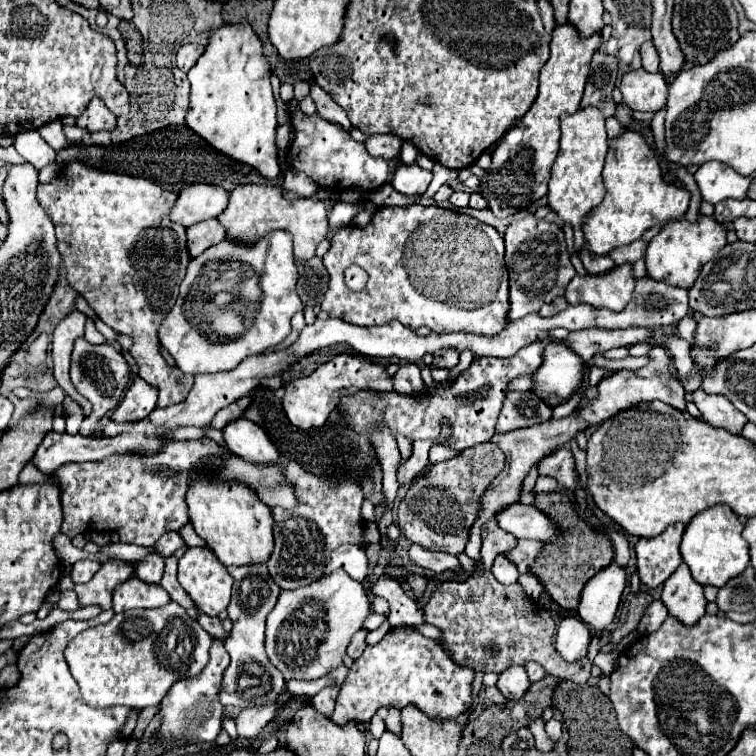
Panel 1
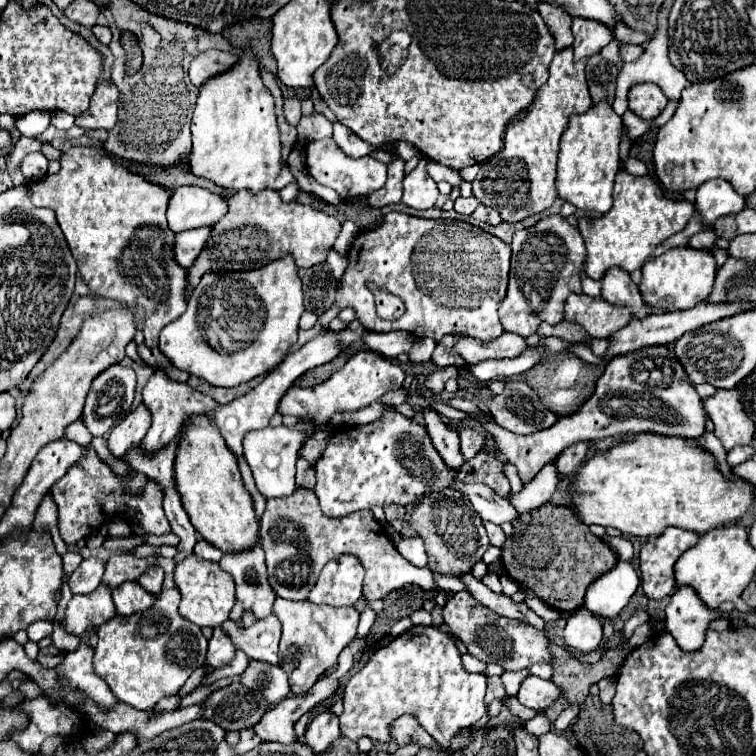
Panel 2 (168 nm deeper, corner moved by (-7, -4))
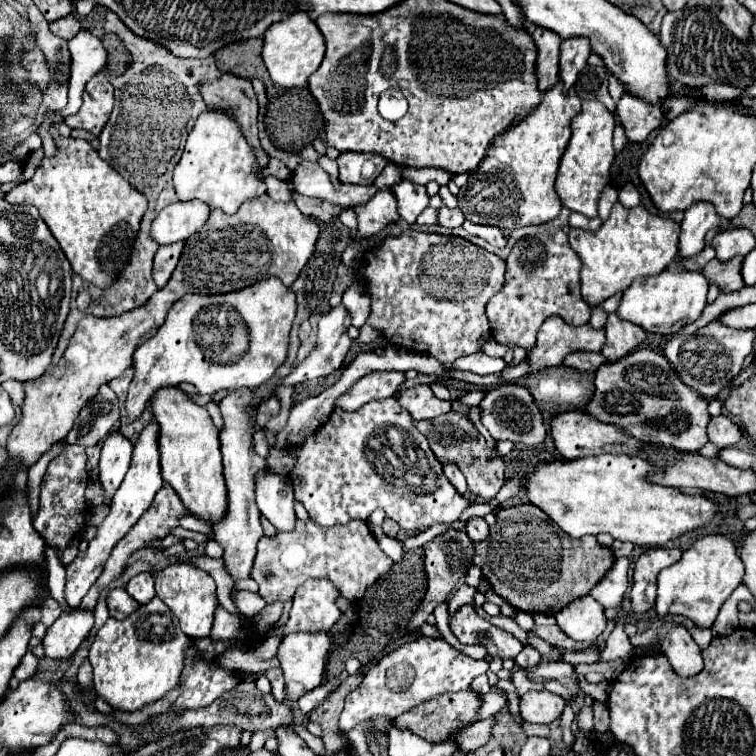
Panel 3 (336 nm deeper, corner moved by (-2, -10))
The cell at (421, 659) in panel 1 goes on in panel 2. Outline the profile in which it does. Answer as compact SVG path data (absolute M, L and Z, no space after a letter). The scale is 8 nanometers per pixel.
M410 627L400 637L380 647L368 663L350 677L344 687L340 731L352 741L370 737L386 743L390 741L388 725L392 719L410 713L438 745L448 747L460 729L474 725L486 713L484 691L486 677L462 669L460 651L448 633L436 627Z

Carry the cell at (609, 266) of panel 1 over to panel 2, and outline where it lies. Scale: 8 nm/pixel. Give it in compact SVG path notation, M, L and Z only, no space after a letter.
M612 267L602 275L600 283L602 283L602 295L606 297L606 301L612 301L616 305L630 305L632 309L636 309L636 317L648 315L640 289L630 279L628 271L624 271L620 267Z

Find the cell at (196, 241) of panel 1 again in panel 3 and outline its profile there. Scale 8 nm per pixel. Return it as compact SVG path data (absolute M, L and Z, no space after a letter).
M179 241L179 243L173 243L173 245L163 245L155 253L155 261L153 261L153 281L155 281L155 285L159 289L169 281L173 269L177 267L177 261L179 261L181 251L183 251L183 243Z

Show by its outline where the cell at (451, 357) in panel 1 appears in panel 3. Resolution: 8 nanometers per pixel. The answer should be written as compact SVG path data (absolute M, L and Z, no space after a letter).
M417 385L413 389L401 391L397 401L405 411L409 411L413 421L433 419L437 415L443 415L443 413L451 411L451 403L441 401L435 395L431 395L431 389L427 385Z

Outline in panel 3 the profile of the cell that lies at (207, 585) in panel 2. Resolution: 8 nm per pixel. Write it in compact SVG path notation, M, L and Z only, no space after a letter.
M169 565L155 577L155 591L157 597L173 611L173 615L179 619L181 631L189 637L209 637L213 627L213 613L217 607L217 595L215 595L215 581L209 573L187 565Z

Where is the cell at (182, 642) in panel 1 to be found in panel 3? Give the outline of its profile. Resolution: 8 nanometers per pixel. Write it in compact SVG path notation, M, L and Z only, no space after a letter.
M153 597L147 605L139 605L137 611L123 621L109 617L89 649L95 691L111 707L123 711L135 711L161 699L177 685L187 643L189 639L179 629L179 621L159 597Z

